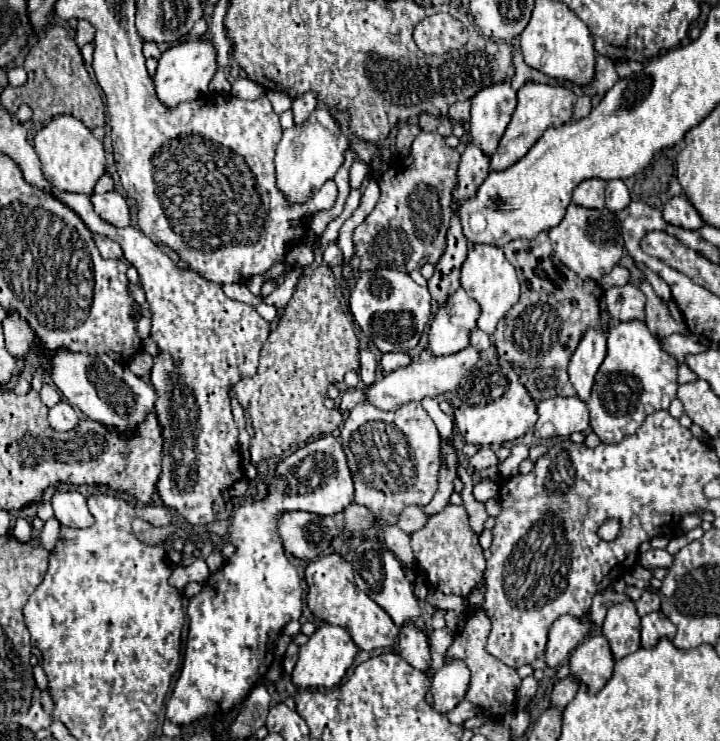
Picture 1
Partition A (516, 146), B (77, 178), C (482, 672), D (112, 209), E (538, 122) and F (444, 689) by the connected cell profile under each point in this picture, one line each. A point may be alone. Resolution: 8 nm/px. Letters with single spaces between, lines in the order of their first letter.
A E
B
C
D
F

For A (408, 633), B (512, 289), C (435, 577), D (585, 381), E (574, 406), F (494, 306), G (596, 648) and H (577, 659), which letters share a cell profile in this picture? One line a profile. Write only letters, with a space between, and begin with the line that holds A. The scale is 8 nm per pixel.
A
B F
C
D
E
G H

